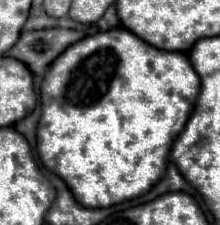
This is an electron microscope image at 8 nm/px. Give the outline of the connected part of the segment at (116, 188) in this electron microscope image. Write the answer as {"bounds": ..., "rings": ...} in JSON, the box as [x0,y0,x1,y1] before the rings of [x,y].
{"bounds":[37,28,199,208],"rings":[[[125,28],[97,32],[69,46],[49,68],[41,84],[41,120],[37,154],[43,166],[65,180],[85,208],[109,208],[137,198],[165,174],[175,138],[185,128],[199,94],[199,76],[181,52],[165,52]]]}

